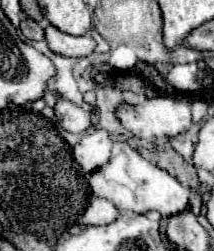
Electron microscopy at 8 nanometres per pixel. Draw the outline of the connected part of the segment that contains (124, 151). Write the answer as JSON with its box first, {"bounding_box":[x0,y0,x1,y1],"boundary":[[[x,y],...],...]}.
{"bounding_box":[90,142,190,216],"boundary":[[[116,142],[112,146],[112,154],[108,164],[100,166],[90,174],[90,188],[92,194],[98,198],[110,200],[118,210],[128,210],[136,214],[146,212],[160,212],[162,216],[174,216],[188,208],[190,188],[182,186],[176,178],[172,178],[166,170],[154,166],[152,162],[144,160],[130,144]]]}

